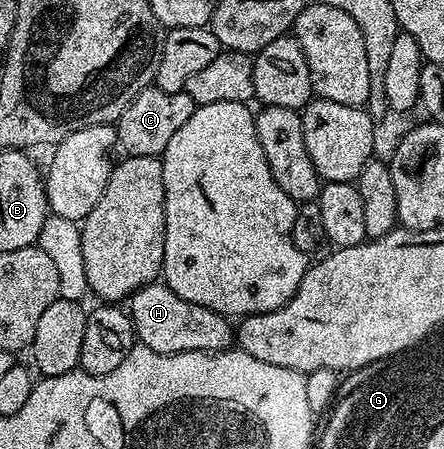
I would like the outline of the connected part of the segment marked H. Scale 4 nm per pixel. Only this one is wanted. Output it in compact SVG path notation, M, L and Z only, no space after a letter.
M161 280L134 292L133 297L128 299L127 313L133 320L136 341L151 348L151 352L218 354L221 350L230 349L235 342L235 326L226 315L216 314L214 310L199 304L191 304L183 300L183 296L175 296L175 292L171 292L171 288Z

